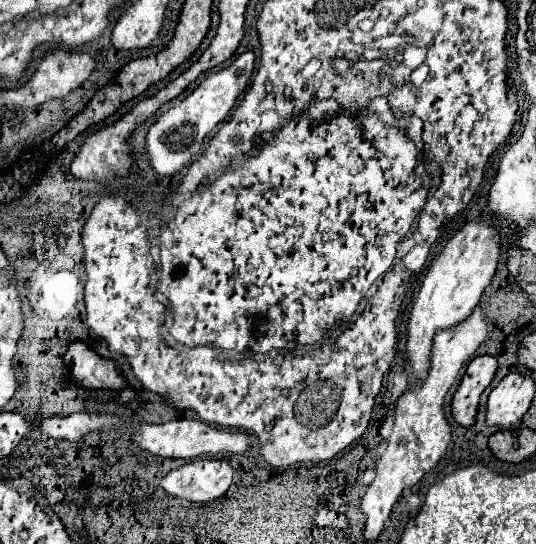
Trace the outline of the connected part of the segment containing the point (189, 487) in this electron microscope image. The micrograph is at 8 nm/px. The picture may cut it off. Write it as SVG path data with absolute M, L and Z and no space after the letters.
M199 458L165 476L165 492L189 502L211 502L221 498L233 478L227 460Z

